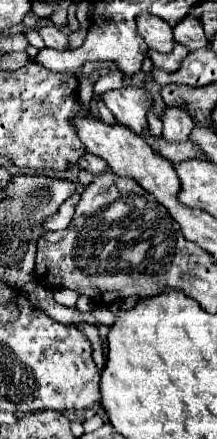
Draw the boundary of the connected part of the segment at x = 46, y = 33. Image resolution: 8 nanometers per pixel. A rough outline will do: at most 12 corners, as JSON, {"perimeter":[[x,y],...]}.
{"perimeter":[[52,24],[38,26],[38,34],[50,48],[64,50],[68,36]]}

